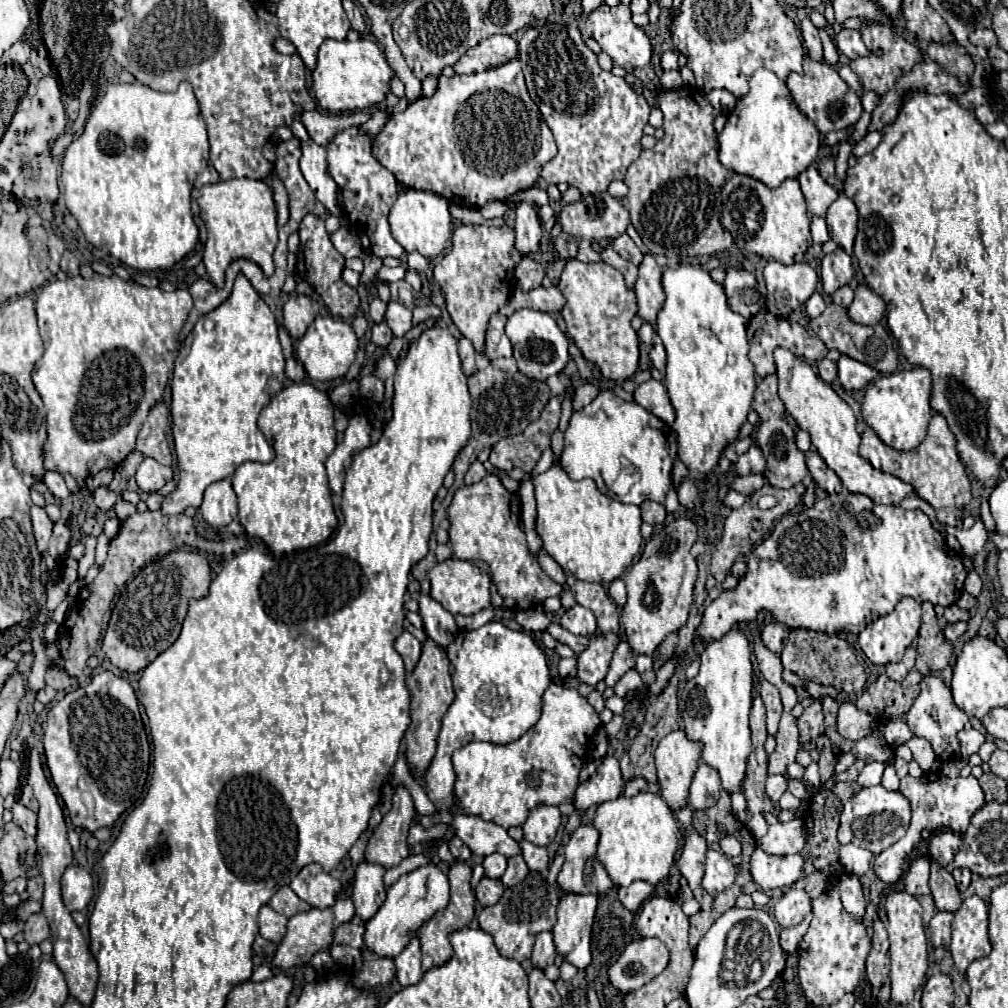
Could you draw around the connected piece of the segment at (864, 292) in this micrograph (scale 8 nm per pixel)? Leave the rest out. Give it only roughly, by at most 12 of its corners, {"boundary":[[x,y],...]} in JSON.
{"boundary":[[869,286],[855,288],[851,320],[877,324],[885,302]]}

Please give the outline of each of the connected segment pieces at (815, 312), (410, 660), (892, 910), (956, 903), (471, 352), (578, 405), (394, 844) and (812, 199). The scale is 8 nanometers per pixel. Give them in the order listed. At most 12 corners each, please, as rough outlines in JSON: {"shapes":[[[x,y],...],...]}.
{"shapes":[[[815,292],[807,302],[805,310],[809,318],[819,316],[825,310],[825,300]],[[405,630],[395,650],[411,672],[421,656],[421,642]],[[907,892],[885,902],[891,1000],[907,1006],[927,972],[923,908]],[[931,860],[929,886],[937,910],[961,906],[953,874]],[[459,338],[463,372],[473,376],[475,348],[467,338]],[[583,384],[573,394],[573,410],[583,410],[599,394],[599,386]],[[395,786],[391,810],[365,850],[385,868],[409,856],[407,832],[415,818],[413,798]],[[815,166],[799,174],[813,216],[825,216],[837,190]]]}

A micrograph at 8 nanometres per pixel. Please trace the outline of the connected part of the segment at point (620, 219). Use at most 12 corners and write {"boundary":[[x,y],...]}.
{"boundary":[[609,192],[563,206],[563,232],[575,258],[599,262],[591,240],[617,238],[629,212]]}

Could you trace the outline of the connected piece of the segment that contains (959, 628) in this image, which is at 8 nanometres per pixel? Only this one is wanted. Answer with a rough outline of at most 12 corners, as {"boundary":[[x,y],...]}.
{"boundary":[[967,622],[947,624],[943,634],[949,642],[957,640],[965,630]]}

